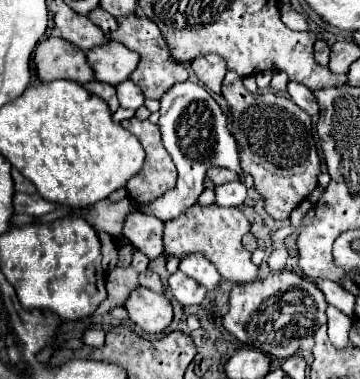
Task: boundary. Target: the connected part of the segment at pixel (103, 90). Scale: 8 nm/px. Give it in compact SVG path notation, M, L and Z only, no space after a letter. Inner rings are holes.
M89 81L89 83L85 83L83 87L85 87L89 93L105 99L111 111L117 111L117 109L119 109L119 101L117 101L115 87L113 87L113 85L107 85L107 83L101 83L101 81Z

